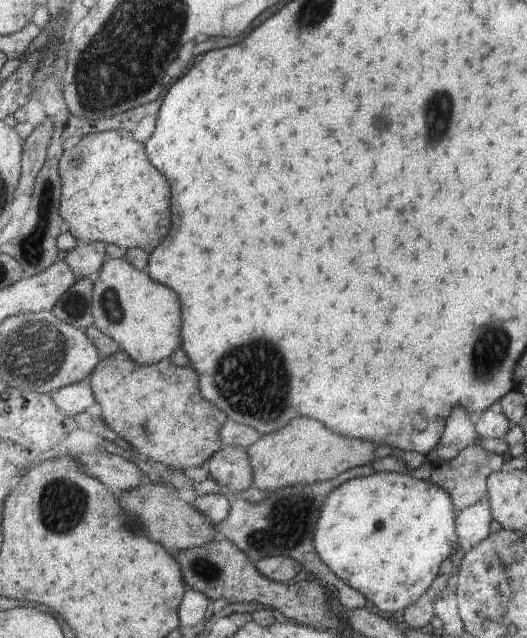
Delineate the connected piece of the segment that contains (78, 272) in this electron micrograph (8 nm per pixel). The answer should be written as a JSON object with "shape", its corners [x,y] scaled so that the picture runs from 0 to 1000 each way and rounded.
{"shape":[[[197,379],[156,381],[129,393],[121,409],[133,417],[146,437],[178,436],[195,420],[203,403]]]}

